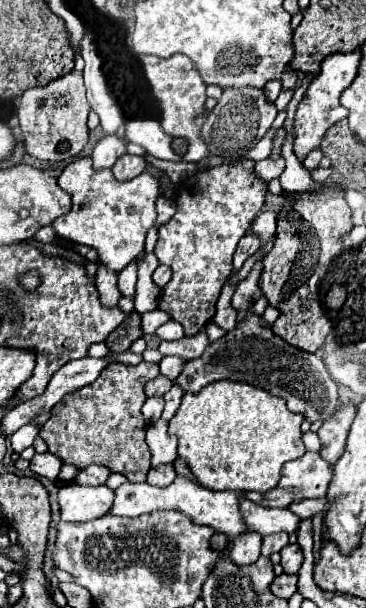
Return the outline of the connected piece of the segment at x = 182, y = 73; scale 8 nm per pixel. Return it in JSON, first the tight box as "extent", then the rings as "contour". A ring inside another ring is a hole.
{"extent":[140,54,208,162],"contour":[[[142,54],[140,62],[144,66],[144,74],[150,82],[152,96],[158,106],[158,122],[162,130],[172,138],[186,138],[188,140],[188,152],[184,156],[184,162],[198,162],[208,156],[208,146],[204,138],[200,138],[202,126],[208,118],[206,110],[206,86],[200,78],[200,72],[196,72],[196,66],[192,66],[192,60],[184,54],[174,54],[170,58],[156,58],[150,54]]]}

